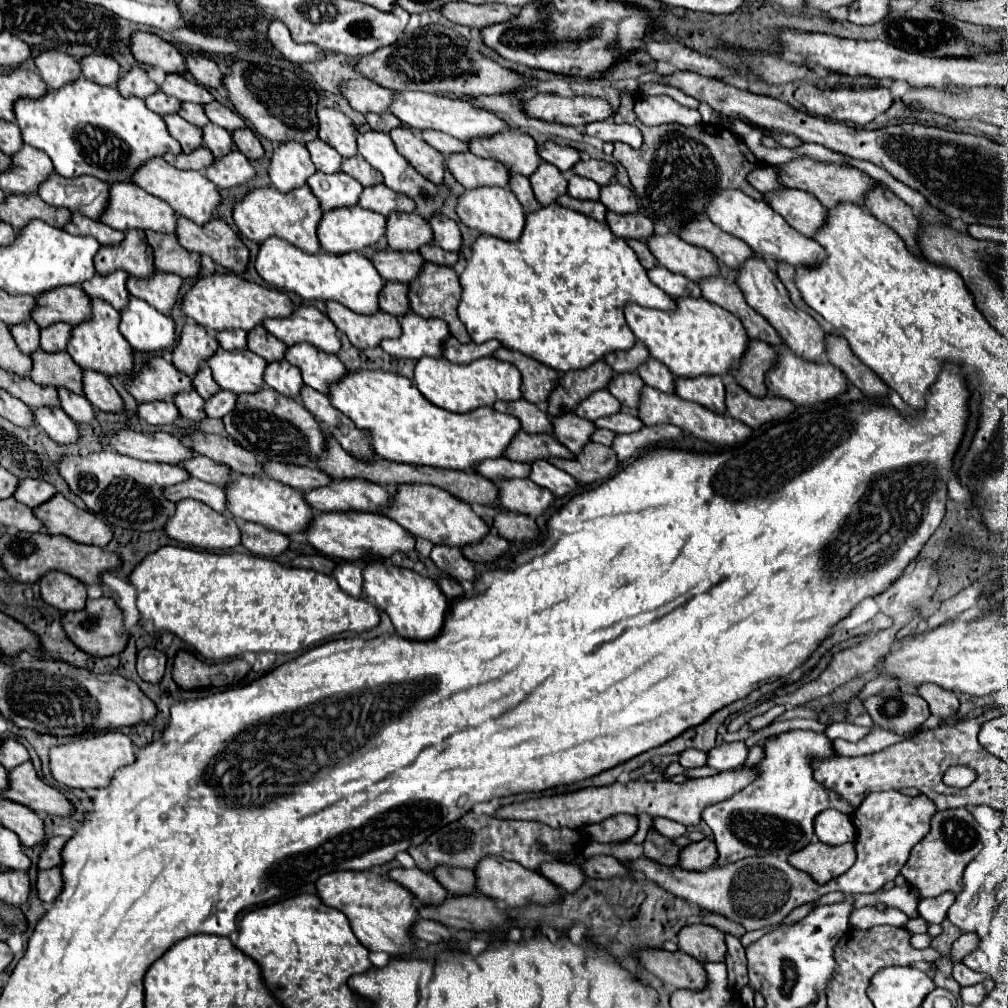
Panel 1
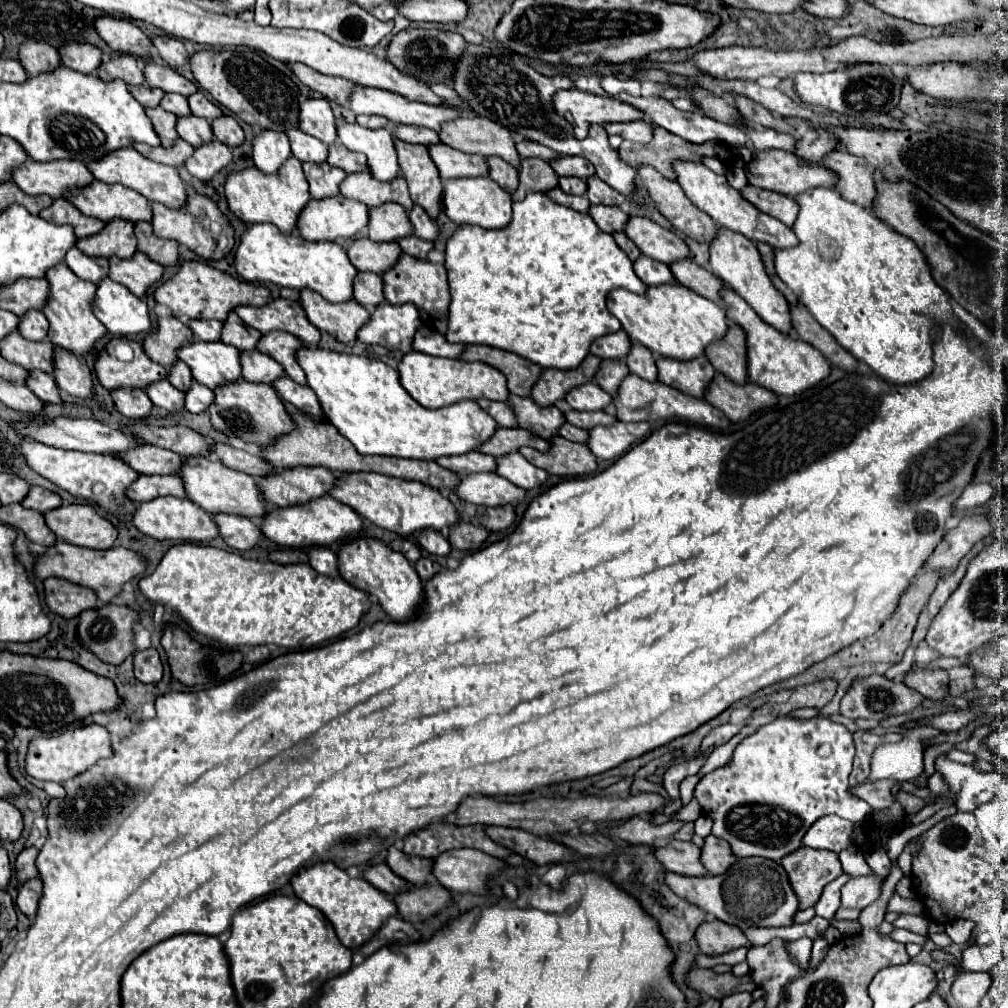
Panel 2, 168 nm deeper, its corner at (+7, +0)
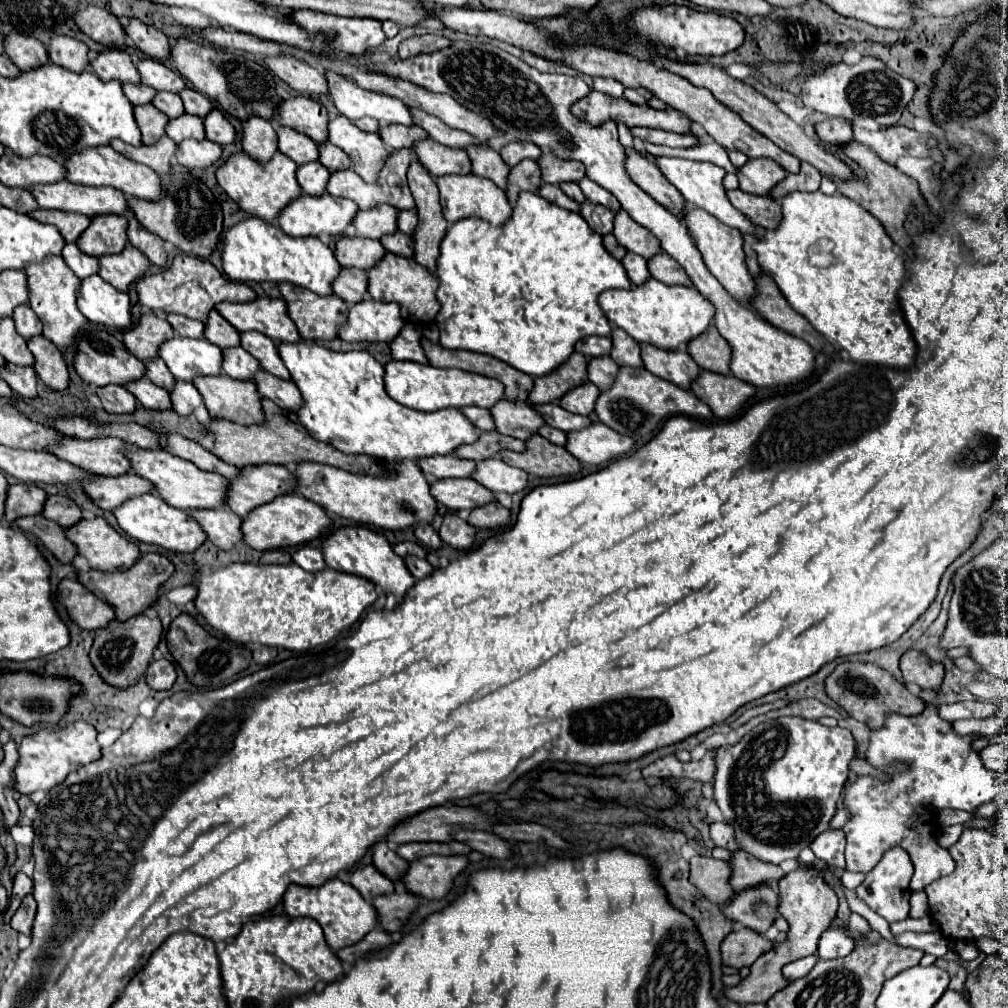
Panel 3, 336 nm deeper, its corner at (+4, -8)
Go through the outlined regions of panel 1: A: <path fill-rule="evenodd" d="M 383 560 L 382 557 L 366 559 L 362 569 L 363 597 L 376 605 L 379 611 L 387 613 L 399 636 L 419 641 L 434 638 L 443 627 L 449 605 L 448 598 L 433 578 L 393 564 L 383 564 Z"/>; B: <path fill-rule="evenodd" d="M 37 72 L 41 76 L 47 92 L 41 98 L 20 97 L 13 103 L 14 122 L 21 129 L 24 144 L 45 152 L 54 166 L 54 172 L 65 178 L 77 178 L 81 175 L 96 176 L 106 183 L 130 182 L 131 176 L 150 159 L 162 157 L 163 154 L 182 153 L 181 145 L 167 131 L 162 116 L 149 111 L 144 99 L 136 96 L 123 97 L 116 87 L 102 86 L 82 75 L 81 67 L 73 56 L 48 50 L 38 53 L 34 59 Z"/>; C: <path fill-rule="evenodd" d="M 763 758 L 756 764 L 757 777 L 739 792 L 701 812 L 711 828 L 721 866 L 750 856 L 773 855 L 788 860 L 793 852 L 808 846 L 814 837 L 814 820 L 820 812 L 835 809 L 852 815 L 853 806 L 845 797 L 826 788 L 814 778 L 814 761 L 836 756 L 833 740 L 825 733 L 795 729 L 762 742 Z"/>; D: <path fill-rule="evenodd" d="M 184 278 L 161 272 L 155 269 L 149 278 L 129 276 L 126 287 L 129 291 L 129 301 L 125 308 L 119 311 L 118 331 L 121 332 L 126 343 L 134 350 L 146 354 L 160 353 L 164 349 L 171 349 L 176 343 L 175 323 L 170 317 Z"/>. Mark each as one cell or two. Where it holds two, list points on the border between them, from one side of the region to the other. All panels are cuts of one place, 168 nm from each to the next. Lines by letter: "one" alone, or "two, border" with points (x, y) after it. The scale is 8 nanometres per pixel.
A: one
B: two, border (81, 75), (61, 87), (48, 89)
C: one
D: two, border (129, 295), (139, 297), (158, 311), (169, 315)

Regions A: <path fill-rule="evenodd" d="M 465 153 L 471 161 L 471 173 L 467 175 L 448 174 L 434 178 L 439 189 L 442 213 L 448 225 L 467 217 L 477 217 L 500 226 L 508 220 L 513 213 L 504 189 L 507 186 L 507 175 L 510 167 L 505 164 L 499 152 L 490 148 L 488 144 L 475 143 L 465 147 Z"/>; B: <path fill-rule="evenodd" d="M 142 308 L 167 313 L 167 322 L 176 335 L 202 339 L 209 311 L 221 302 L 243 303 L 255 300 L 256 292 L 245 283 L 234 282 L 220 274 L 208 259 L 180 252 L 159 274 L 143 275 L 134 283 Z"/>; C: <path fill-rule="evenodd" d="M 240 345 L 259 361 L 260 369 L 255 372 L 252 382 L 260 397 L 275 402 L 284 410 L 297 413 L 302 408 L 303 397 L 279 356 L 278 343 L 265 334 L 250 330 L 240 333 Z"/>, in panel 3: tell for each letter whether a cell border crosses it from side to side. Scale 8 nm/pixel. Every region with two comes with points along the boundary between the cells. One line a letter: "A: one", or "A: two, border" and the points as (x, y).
A: two, border (471, 173), (482, 175), (503, 189)
B: two, border (167, 313), (184, 314), (203, 323)
C: two, border (260, 369), (269, 371), (279, 377), (290, 379)

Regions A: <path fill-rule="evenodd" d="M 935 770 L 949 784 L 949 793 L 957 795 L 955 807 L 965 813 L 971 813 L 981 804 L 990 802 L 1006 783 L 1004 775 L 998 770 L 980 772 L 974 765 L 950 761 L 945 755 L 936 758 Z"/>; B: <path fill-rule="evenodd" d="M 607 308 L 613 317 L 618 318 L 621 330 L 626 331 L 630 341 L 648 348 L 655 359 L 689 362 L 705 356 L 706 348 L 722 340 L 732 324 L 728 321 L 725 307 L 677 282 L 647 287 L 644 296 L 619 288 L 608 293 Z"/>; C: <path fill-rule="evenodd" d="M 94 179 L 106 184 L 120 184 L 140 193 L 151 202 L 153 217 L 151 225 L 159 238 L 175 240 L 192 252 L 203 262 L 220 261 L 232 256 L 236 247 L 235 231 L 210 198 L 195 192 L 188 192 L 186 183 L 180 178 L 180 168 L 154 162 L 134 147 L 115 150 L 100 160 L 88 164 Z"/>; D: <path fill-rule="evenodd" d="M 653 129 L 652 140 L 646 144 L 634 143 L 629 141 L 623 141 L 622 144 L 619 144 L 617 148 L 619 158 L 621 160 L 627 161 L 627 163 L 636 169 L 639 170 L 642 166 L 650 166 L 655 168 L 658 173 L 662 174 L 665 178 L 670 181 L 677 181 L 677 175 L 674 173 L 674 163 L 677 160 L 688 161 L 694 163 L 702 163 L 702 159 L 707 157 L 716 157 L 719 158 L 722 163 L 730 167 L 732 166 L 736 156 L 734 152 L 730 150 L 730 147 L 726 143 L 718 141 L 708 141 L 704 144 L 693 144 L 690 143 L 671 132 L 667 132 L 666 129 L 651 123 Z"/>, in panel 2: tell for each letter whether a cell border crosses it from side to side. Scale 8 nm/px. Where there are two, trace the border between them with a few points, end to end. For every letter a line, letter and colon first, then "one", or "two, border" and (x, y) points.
A: one
B: one
C: two, border (189, 192), (185, 203), (177, 209), (167, 207), (158, 201), (151, 203)
D: one

